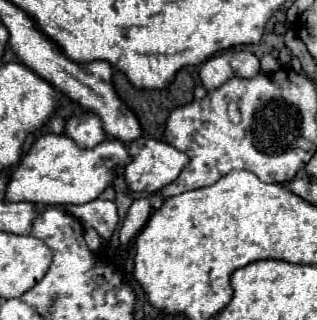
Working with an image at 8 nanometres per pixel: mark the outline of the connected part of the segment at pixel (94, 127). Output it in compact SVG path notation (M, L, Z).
M92 112L68 118L64 126L64 134L70 136L80 148L94 148L94 144L100 144L106 138L102 130L102 122Z

